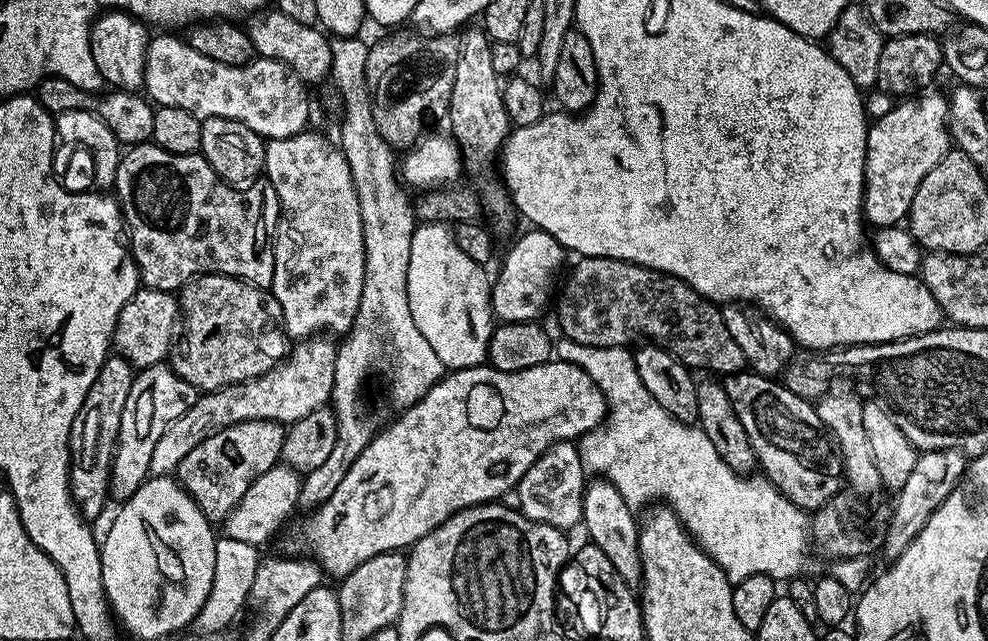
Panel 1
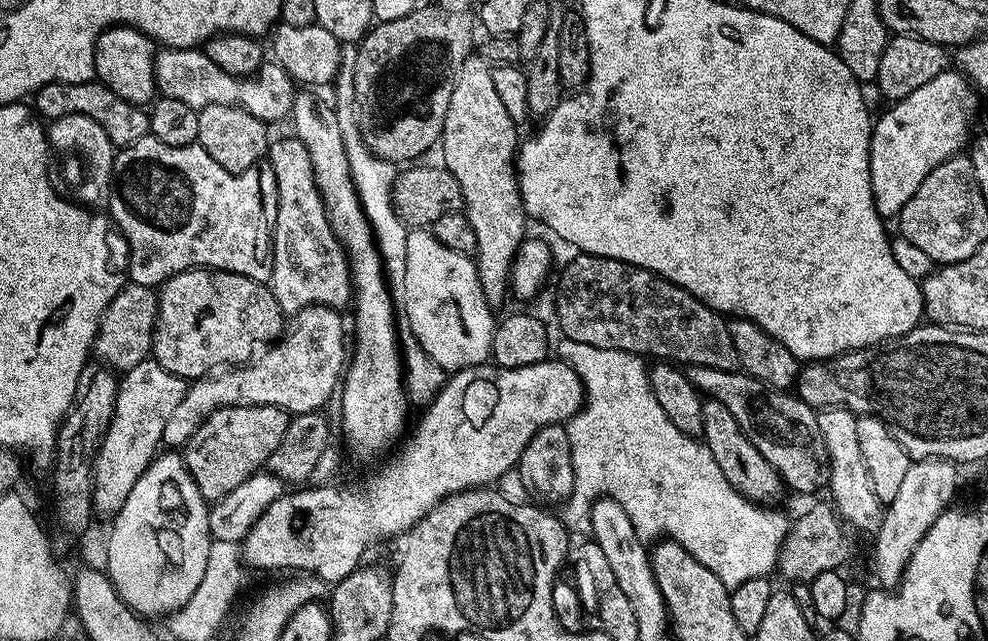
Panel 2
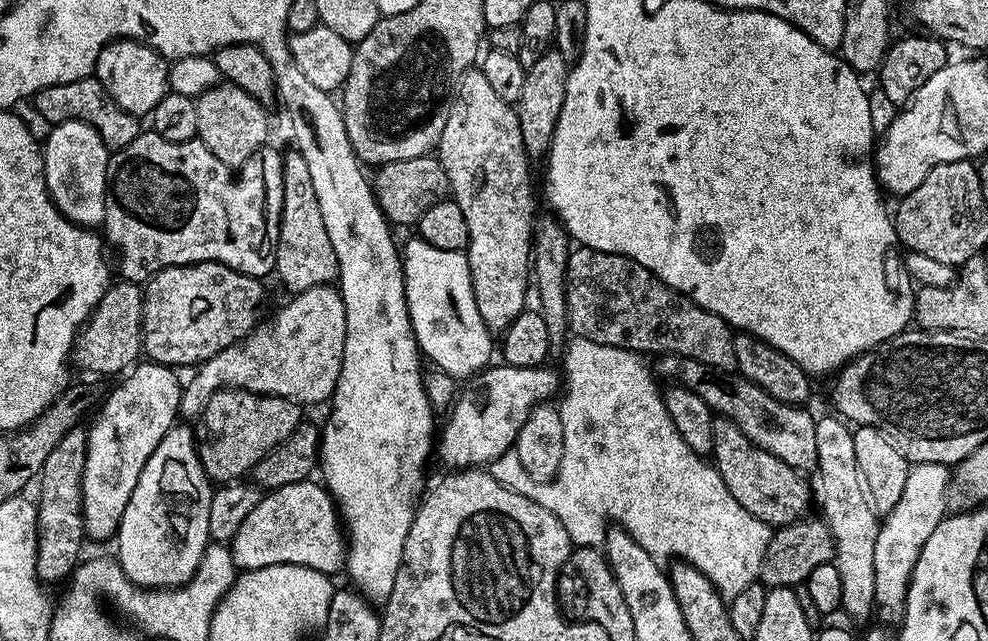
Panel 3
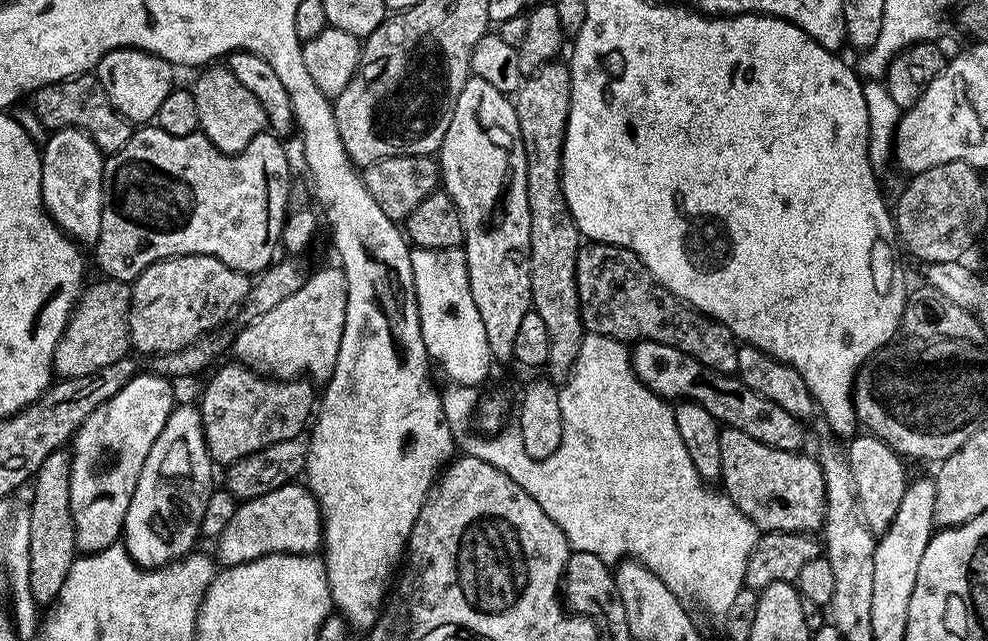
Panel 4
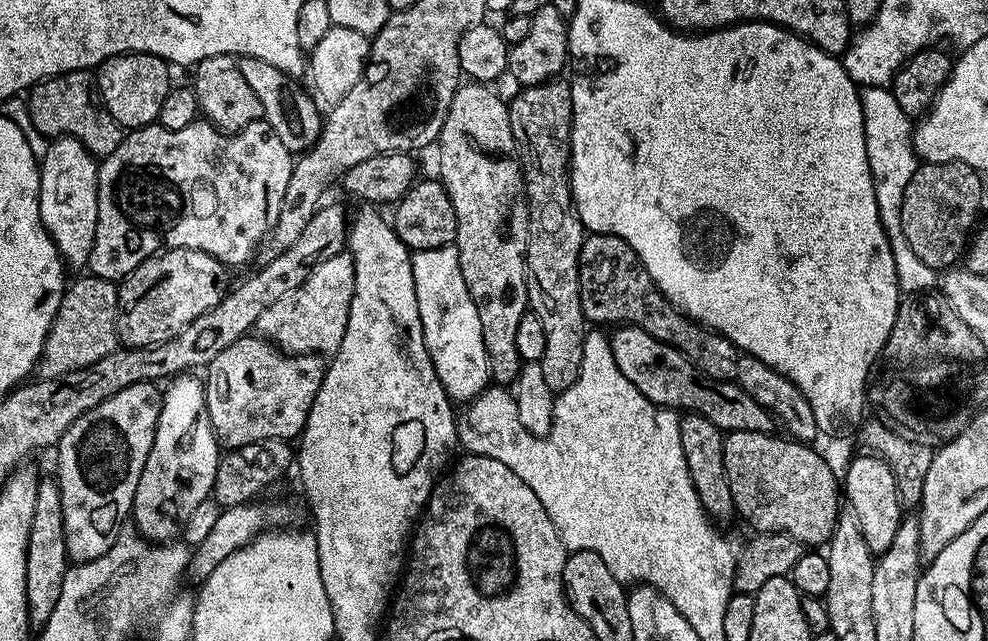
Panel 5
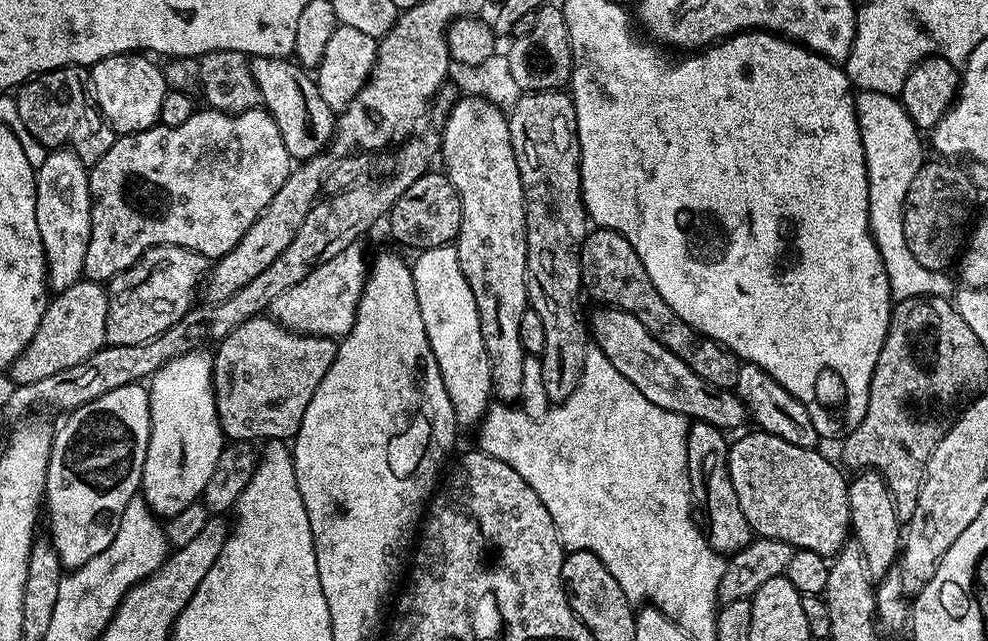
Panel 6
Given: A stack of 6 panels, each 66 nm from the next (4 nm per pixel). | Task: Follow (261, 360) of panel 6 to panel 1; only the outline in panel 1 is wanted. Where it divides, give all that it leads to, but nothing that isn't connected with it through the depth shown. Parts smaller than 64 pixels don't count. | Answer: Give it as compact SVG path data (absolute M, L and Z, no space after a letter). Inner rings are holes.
M247 420L231 424L194 446L194 450L182 458L175 475L207 520L223 522L232 513L234 506L242 502L242 494L250 490L252 483L262 478L266 470L281 463L280 451L285 435L285 425L273 420Z

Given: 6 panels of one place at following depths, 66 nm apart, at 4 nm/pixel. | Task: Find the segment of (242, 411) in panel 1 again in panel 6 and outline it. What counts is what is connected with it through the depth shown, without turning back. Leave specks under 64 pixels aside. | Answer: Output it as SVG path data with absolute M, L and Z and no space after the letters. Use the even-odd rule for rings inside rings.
M359 243L346 246L342 254L330 258L330 262L322 262L322 266L306 274L298 286L290 286L290 290L278 294L270 309L272 319L291 332L301 332L303 336L347 336L356 321L356 307L370 267L369 261L364 261L360 247Z

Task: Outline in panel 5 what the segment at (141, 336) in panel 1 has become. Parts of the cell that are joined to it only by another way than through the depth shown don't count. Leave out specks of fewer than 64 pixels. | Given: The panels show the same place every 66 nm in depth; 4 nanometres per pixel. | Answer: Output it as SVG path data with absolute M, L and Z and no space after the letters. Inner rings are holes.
M91 274L77 276L80 277L64 289L60 309L48 331L40 360L36 363L34 372L39 379L53 380L74 370L94 366L98 358L106 358L106 354L115 352L118 347L116 319L120 313L119 287L111 280Z

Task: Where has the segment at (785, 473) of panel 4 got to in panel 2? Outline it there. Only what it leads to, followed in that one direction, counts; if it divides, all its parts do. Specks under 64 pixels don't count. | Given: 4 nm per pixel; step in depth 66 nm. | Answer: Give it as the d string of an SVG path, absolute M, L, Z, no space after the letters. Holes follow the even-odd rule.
M705 399L702 406L702 422L704 423L702 443L708 447L710 454L714 454L714 462L718 462L726 482L730 482L734 491L761 506L771 505L776 502L772 500L778 499L786 492L786 485L781 480L780 473L770 466L770 462L766 462L766 458L762 458L762 454L750 443L738 422L734 422L734 414L730 414L730 410L722 406L722 402Z

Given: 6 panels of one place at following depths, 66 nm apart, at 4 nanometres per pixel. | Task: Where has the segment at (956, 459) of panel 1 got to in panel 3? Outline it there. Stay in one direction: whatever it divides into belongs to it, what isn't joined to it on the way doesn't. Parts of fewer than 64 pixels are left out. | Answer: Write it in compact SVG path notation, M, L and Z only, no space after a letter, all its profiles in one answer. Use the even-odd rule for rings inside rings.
M940 463L913 465L908 472L905 489L894 509L881 521L878 538L874 542L874 596L876 614L886 622L899 623L903 619L905 598L914 566L921 556L922 546L947 515L949 467Z

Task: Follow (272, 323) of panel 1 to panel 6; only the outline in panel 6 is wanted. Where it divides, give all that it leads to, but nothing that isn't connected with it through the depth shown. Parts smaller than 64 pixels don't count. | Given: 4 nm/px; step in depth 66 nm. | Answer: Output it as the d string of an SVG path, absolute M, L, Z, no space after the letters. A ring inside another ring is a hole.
M159 244L150 250L146 250L142 254L142 258L138 258L138 262L134 262L134 266L130 266L126 270L122 270L122 274L118 274L112 280L107 281L106 287L108 290L108 313L106 314L106 341L108 344L117 344L118 346L134 346L138 342L146 342L158 338L158 334L162 334L162 330L170 330L170 326L174 326L174 322L178 322L192 311L196 292L198 296L198 289L201 287L202 281L206 276L206 260L205 257L198 255L197 252L192 252L189 248L179 248L173 244Z

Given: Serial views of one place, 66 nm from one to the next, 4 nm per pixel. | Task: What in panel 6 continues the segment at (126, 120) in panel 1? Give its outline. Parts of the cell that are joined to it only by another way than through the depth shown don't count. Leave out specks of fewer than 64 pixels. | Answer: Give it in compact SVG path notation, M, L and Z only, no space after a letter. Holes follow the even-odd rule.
M73 66L71 68L55 68L49 72L40 72L37 76L31 76L25 80L14 92L18 102L18 120L24 123L24 128L40 144L45 144L45 149L55 150L57 148L70 148L82 158L82 162L89 166L97 164L110 150L115 142L117 133L108 125L107 120L100 115L96 107L95 99L90 91L90 76L83 67Z

